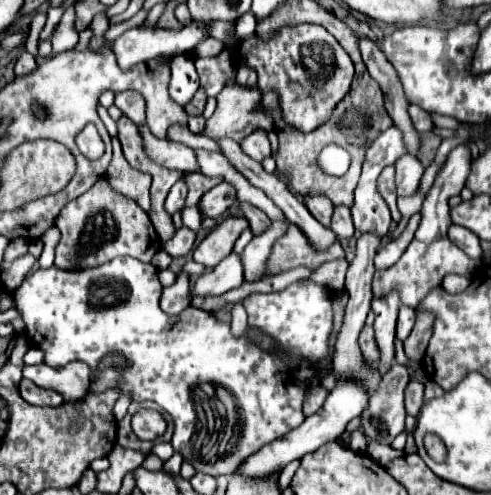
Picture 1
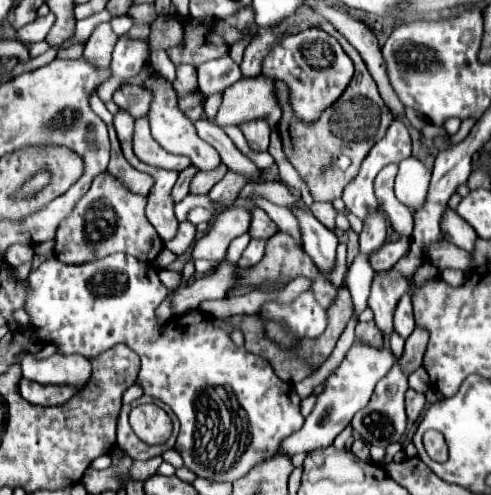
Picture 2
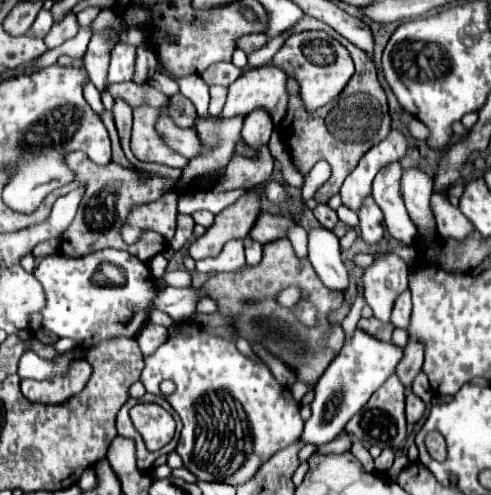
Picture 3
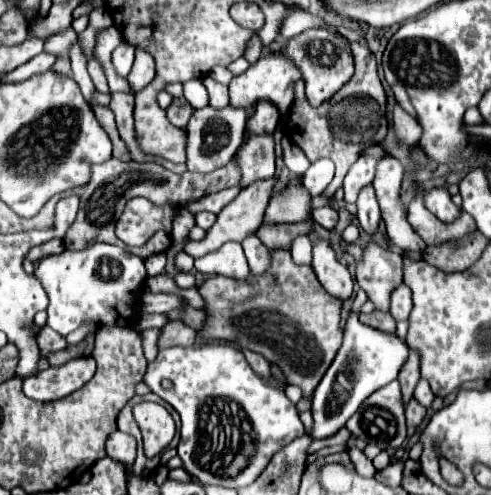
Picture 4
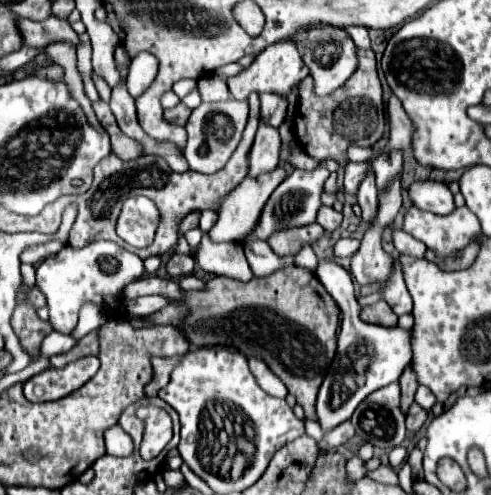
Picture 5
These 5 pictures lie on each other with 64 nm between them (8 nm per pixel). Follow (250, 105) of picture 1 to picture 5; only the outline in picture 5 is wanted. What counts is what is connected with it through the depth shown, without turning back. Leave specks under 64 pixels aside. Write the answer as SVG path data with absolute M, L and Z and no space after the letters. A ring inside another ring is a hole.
M288 40L288 42L280 42L276 46L272 44L266 50L262 50L246 70L242 70L238 76L228 78L228 88L230 88L230 94L234 100L248 100L248 96L252 92L256 92L256 94L270 92L270 94L278 94L282 98L290 98L294 86L306 76L308 76L308 68L304 68L304 62L300 60L300 54L296 52L294 42Z

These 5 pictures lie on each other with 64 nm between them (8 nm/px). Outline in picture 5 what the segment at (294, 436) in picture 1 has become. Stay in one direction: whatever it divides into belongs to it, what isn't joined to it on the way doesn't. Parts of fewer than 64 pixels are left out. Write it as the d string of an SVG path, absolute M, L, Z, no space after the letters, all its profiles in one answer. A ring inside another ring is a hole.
M320 258L314 274L322 282L322 286L328 290L328 294L334 296L334 300L340 304L340 310L342 310L338 352L336 352L334 362L330 364L330 370L316 398L318 424L324 432L330 432L338 424L350 420L358 404L368 394L400 378L400 374L412 360L412 348L410 348L410 330L402 330L398 326L380 328L376 324L366 324L360 320L360 306L354 296L354 282L348 270L344 270L340 264L334 264L328 258Z

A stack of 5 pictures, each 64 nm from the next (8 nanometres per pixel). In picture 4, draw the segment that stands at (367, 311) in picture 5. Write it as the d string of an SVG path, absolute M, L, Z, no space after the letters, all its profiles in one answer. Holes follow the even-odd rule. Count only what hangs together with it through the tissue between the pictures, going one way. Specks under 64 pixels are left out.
M376 310L372 314L360 314L360 322L370 326L370 328L382 330L386 334L396 332L396 322L390 318L390 314L382 314L382 312L376 312Z

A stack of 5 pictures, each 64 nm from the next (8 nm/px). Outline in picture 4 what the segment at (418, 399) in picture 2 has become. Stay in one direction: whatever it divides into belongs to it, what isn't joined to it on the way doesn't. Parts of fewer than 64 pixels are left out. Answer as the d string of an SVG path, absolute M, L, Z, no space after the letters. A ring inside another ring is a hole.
M412 398L406 404L406 422L408 422L408 426L418 426L424 420L424 416L426 416L426 408L418 400Z

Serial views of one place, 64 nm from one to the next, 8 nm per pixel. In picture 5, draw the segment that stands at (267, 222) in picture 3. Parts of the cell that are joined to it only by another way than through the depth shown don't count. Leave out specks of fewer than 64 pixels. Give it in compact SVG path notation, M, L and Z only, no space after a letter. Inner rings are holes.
M308 224L300 228L286 228L286 230L276 230L266 242L268 246L278 254L278 256L292 256L302 244L312 244L322 236L324 228L320 224Z

